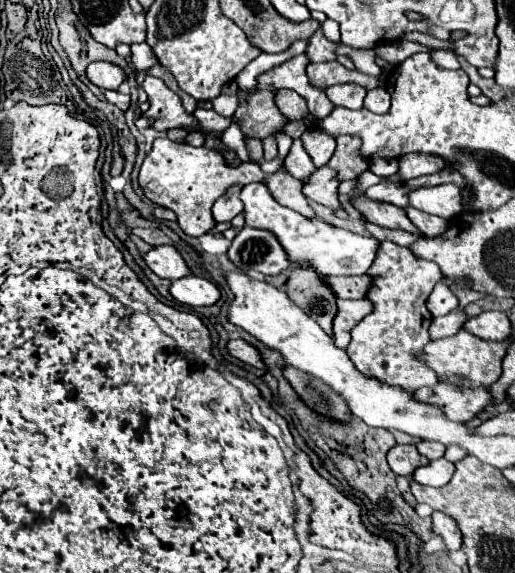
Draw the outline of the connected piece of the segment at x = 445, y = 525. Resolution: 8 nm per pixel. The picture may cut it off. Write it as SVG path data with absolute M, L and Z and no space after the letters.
M433 512L433 534L437 534L443 542L445 542L445 548L455 552L461 548L461 532L455 524L453 518L441 514L441 512Z

